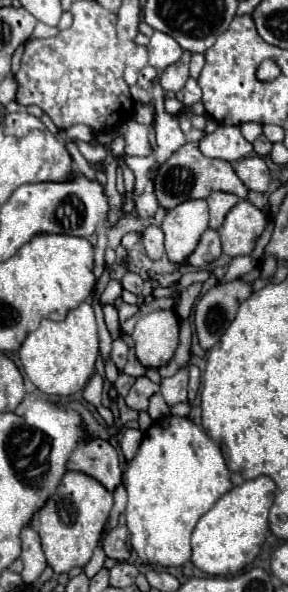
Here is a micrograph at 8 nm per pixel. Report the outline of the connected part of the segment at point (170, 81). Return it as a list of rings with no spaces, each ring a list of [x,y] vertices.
[[[185,51],[183,53],[183,57],[177,61],[177,63],[173,63],[173,65],[169,65],[163,73],[161,73],[161,79],[159,79],[159,83],[161,83],[161,87],[165,89],[165,91],[181,91],[183,87],[185,87],[185,81],[189,79],[189,53]]]

